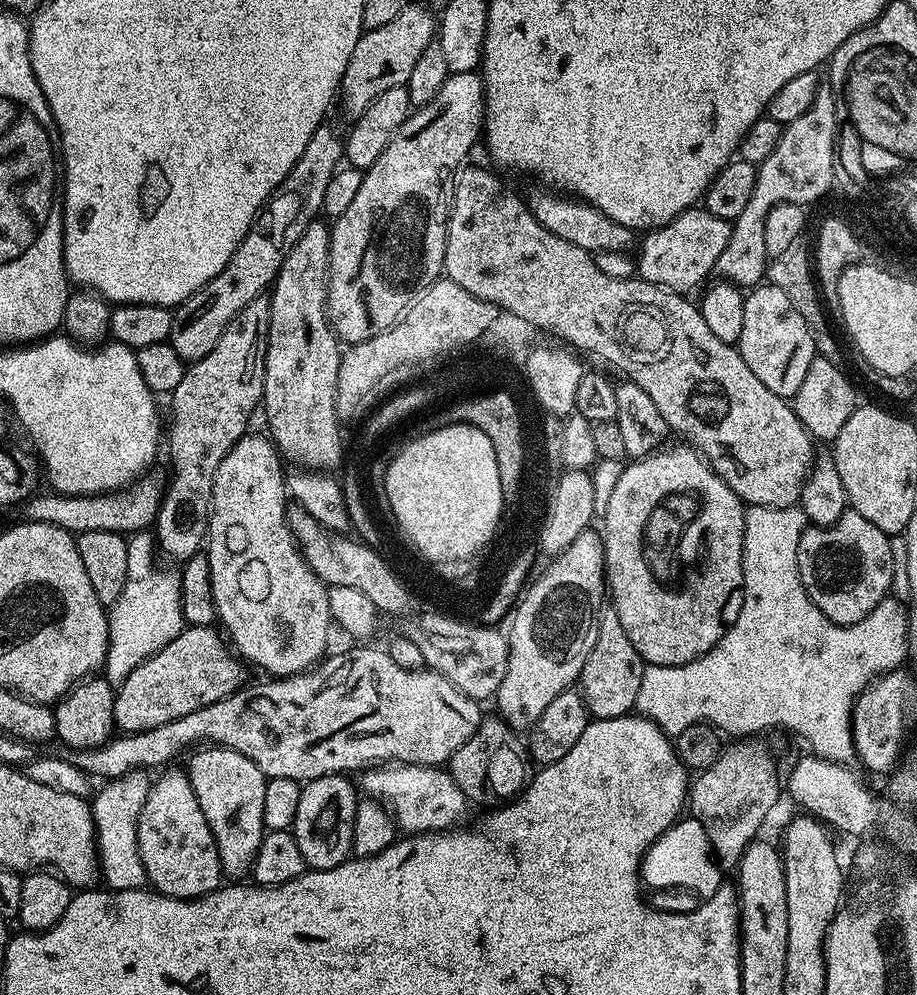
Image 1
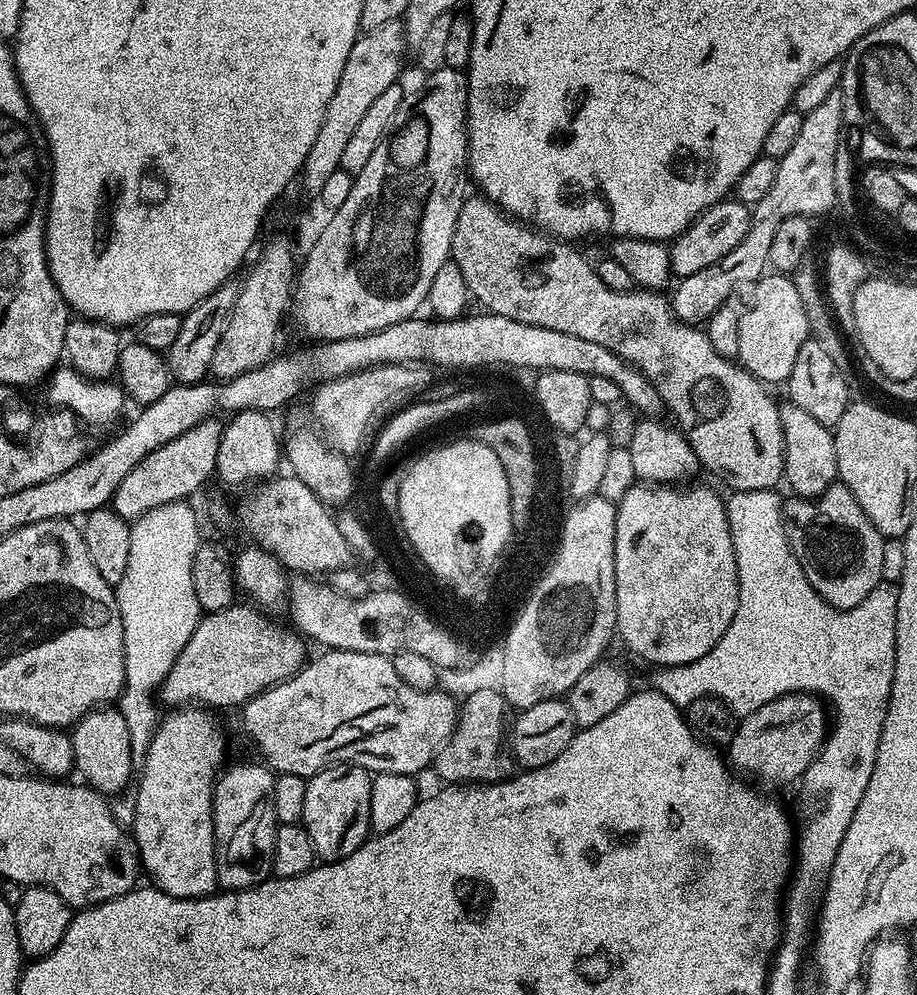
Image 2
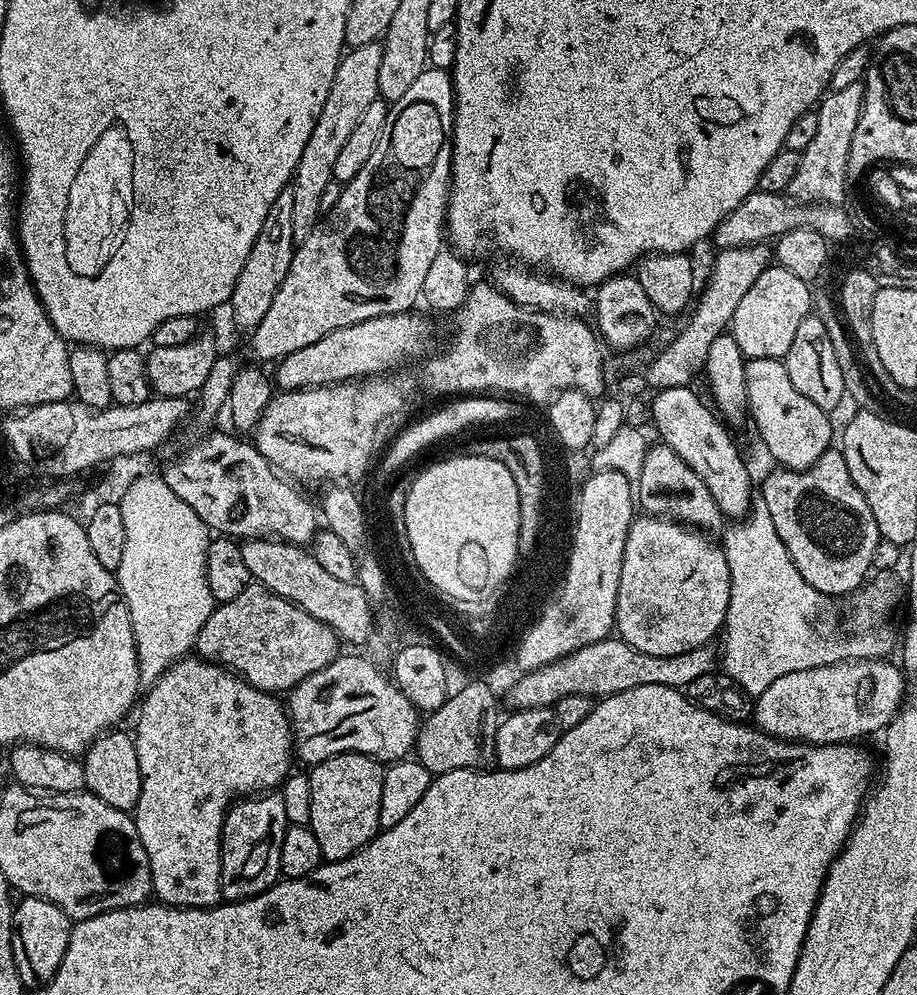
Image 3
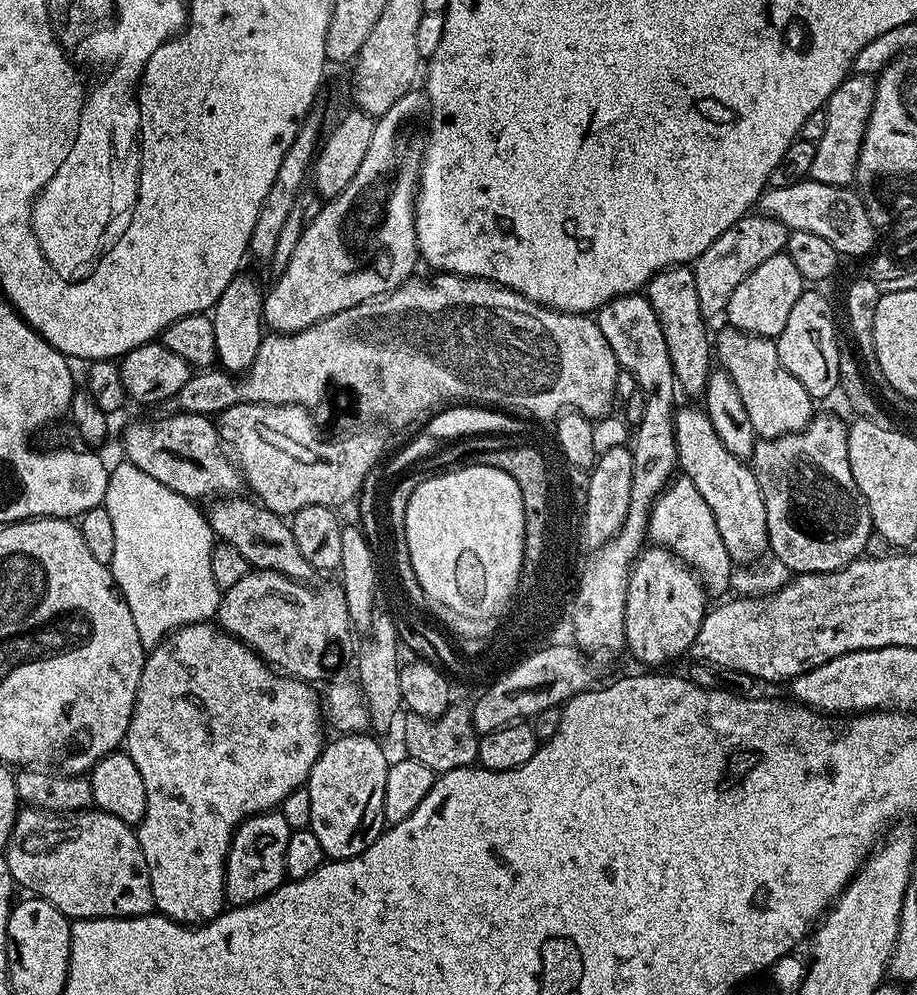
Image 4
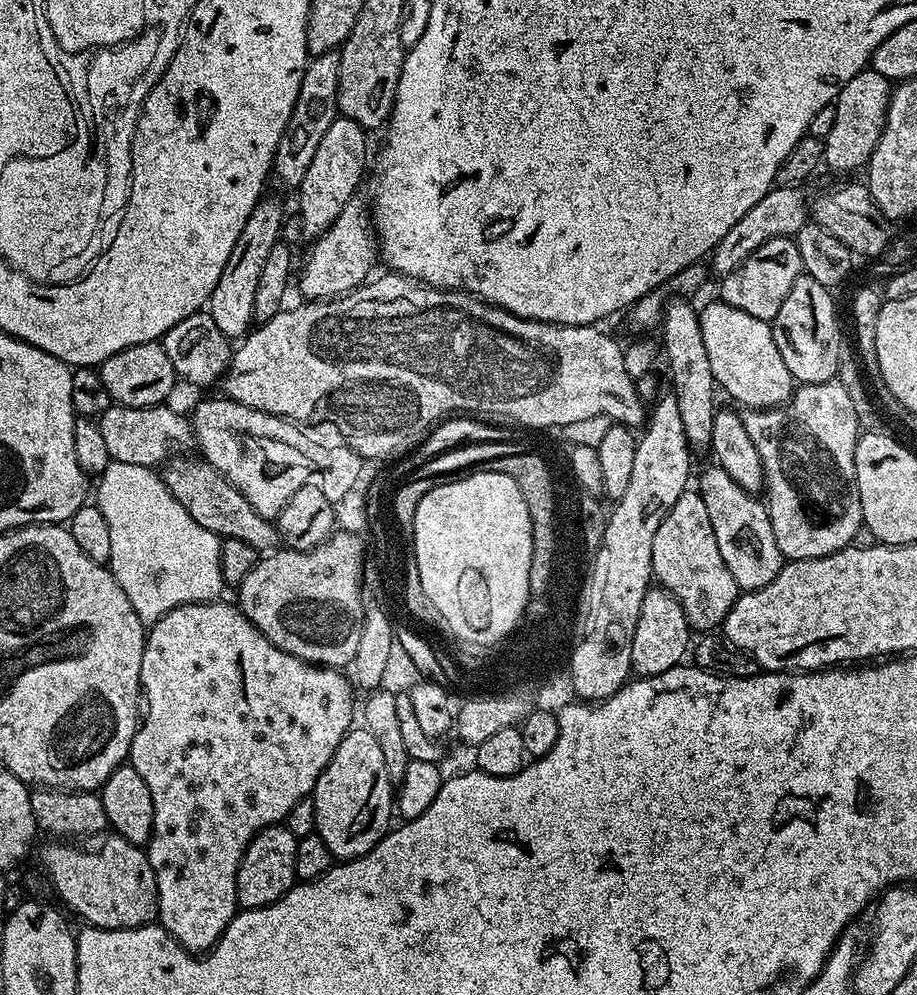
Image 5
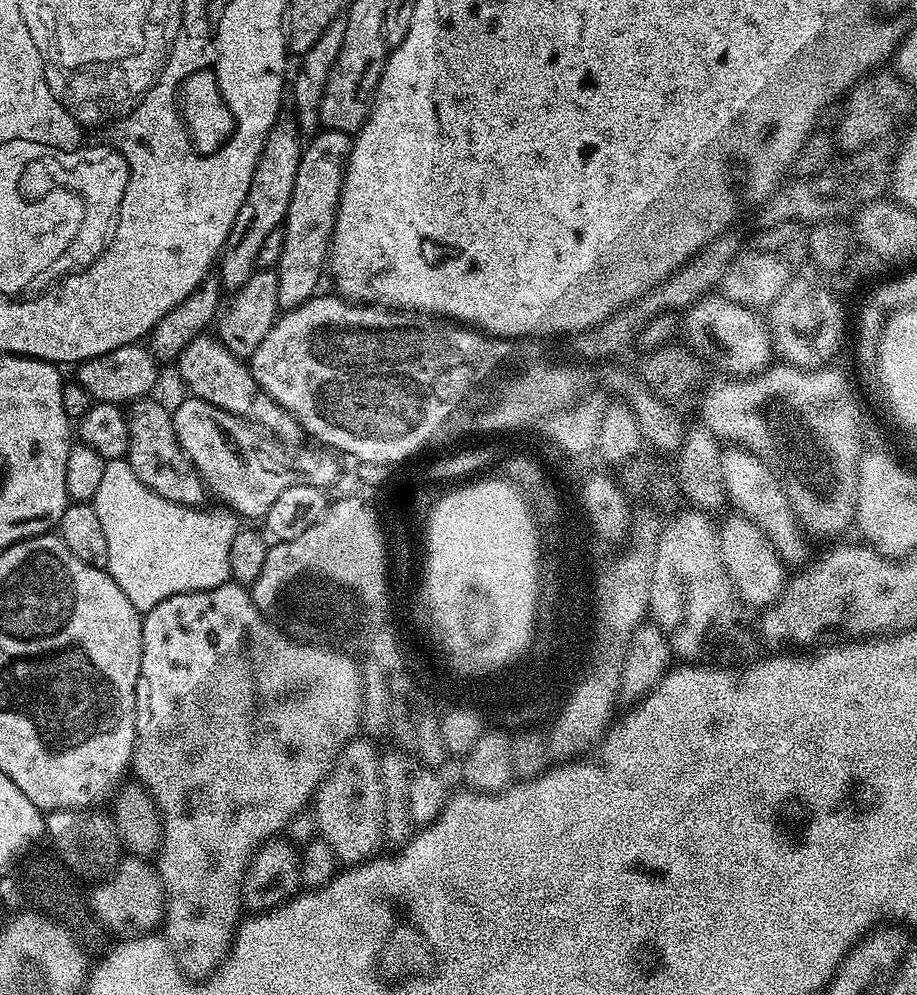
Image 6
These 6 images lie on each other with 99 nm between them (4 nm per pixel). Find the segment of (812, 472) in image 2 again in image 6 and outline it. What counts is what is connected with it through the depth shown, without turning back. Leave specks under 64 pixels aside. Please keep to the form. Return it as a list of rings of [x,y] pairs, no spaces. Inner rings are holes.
[[[713,294],[704,296],[697,304],[693,304],[687,309],[686,316],[687,343],[701,357],[712,359],[722,371],[729,372],[729,377],[757,376],[773,363],[774,345],[769,325],[765,321],[763,324],[753,309],[728,300],[722,294]]]

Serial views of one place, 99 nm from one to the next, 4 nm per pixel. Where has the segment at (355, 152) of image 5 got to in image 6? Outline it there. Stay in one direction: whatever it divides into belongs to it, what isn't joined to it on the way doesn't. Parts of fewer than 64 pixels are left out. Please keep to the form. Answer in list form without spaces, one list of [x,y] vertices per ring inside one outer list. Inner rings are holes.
[[[324,128],[309,140],[312,141],[303,145],[300,154],[290,206],[282,225],[284,241],[281,256],[274,267],[278,280],[279,307],[284,310],[297,308],[302,302],[317,295],[320,275],[325,275],[336,211],[340,205],[344,166],[348,163],[353,137],[346,132]]]

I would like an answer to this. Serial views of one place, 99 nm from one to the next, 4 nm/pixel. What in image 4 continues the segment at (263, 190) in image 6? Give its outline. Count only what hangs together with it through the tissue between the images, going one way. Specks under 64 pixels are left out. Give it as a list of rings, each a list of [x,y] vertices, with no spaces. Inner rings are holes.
[[[238,274],[222,290],[218,302],[210,309],[214,326],[214,346],[216,359],[223,371],[243,374],[254,362],[254,354],[258,354],[258,346],[262,339],[262,319],[264,316],[265,293],[245,274]]]

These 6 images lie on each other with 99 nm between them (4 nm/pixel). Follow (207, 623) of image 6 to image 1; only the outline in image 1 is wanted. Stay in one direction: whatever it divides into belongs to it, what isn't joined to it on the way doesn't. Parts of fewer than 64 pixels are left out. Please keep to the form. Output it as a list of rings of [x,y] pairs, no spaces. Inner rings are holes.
[[[165,771],[151,781],[148,797],[142,806],[142,814],[138,818],[138,854],[142,858],[142,866],[147,883],[155,891],[164,896],[173,896],[176,900],[194,900],[208,892],[215,892],[222,884],[218,846],[214,842],[214,834],[206,822],[206,814],[202,814],[202,806],[198,806],[198,798],[194,794],[194,786],[190,786],[187,771]]]

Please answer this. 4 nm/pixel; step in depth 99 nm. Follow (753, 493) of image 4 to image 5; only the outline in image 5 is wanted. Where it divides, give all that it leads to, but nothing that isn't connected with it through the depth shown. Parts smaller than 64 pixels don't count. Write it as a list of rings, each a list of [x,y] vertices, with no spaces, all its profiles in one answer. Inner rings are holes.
[[[711,467],[701,474],[698,491],[702,502],[706,502],[710,526],[714,526],[714,539],[722,553],[722,562],[726,562],[726,570],[730,570],[740,591],[753,592],[774,582],[786,562],[784,555],[778,550],[778,542],[774,542],[774,526],[770,526],[767,507],[761,501],[759,504],[753,493],[742,490],[724,468]]]

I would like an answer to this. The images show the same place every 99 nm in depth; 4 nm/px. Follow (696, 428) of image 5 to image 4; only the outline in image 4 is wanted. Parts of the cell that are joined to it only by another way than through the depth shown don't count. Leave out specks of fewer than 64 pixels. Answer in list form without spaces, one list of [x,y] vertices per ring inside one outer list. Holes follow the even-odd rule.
[[[677,266],[662,269],[655,278],[648,281],[646,295],[662,326],[662,338],[666,338],[679,391],[683,395],[685,392],[688,396],[703,397],[704,388],[708,384],[708,374],[714,364],[714,356],[710,351],[708,328],[704,325],[707,324],[706,318],[700,313],[698,290],[694,286],[692,268]]]

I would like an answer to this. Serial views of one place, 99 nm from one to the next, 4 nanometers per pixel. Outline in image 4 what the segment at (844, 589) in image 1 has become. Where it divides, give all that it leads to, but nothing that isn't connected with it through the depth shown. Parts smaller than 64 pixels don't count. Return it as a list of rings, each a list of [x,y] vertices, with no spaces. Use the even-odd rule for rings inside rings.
[[[813,415],[800,432],[776,436],[772,440],[757,439],[754,453],[756,481],[766,506],[768,546],[789,573],[833,572],[864,556],[866,538],[872,533],[868,507],[860,499],[854,474],[848,461],[848,428],[836,416]]]

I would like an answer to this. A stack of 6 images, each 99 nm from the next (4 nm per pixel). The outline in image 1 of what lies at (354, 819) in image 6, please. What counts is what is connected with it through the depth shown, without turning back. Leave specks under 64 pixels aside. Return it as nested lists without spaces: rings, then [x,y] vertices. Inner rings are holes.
[[[344,774],[323,776],[307,781],[300,789],[298,810],[294,813],[291,833],[302,850],[302,858],[309,869],[333,868],[353,855],[354,814],[358,803],[356,788]]]

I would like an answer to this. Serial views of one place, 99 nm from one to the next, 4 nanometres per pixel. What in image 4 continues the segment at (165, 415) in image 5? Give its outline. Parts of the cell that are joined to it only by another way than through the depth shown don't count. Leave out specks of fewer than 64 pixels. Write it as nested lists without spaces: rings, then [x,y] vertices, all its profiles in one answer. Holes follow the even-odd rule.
[[[179,410],[173,413],[161,420],[144,420],[141,424],[130,425],[124,432],[123,459],[193,502],[201,502],[207,496],[227,498],[239,493],[242,473],[230,459],[217,425],[207,416]]]

